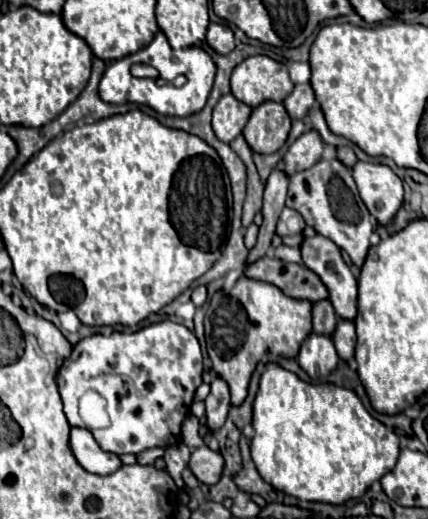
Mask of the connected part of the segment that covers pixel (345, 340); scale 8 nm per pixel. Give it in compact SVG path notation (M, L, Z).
M338 320L336 332L332 336L336 352L340 360L348 362L354 358L354 346L356 346L356 334L354 334L354 324L348 320Z

